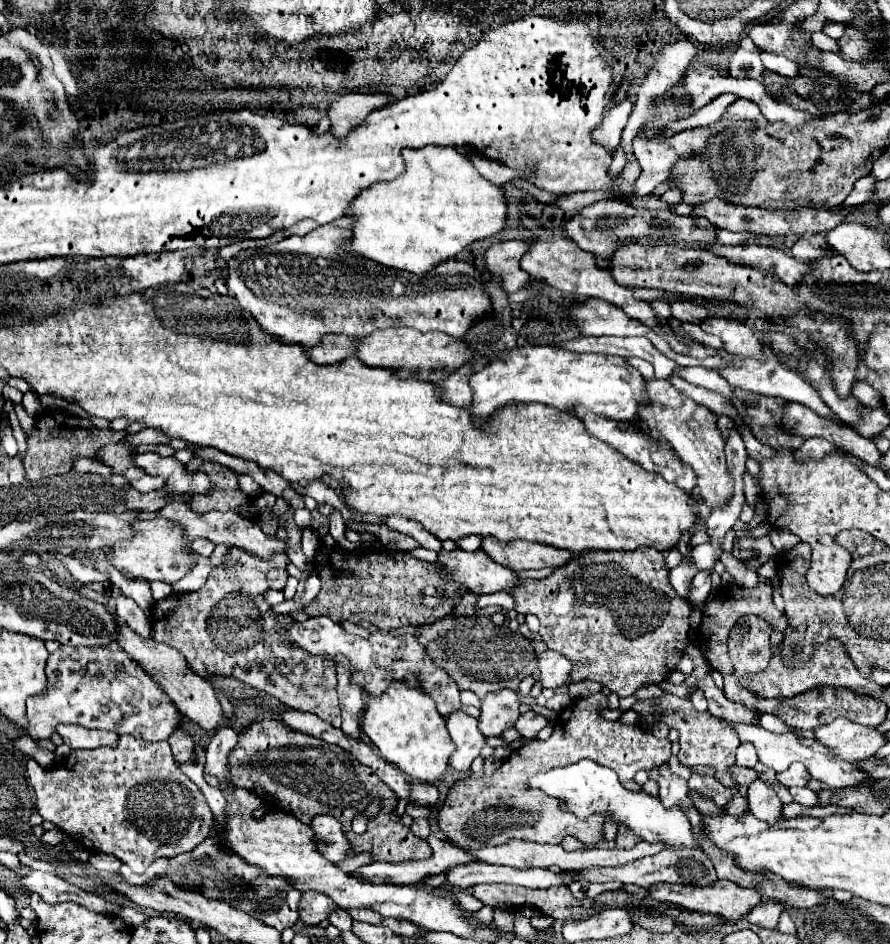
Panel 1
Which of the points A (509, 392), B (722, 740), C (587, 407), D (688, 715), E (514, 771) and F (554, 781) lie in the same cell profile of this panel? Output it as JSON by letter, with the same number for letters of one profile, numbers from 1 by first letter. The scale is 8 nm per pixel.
{"A":1,"B":2,"C":1,"D":2,"E":3,"F":4}

